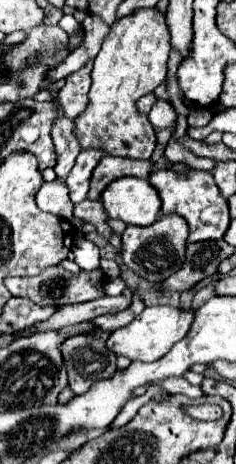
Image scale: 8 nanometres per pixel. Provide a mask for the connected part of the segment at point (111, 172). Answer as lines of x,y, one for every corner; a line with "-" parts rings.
106,154
92,172
88,200
98,200
104,186
116,178
122,178
122,176
148,178
152,168
154,168
152,160
132,160
132,158
120,158
120,156
116,158
116,156

